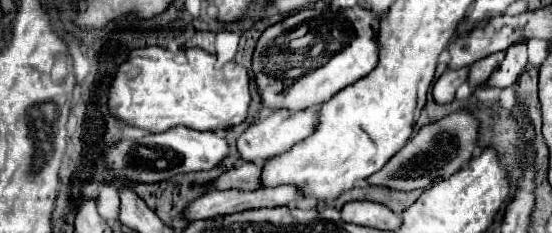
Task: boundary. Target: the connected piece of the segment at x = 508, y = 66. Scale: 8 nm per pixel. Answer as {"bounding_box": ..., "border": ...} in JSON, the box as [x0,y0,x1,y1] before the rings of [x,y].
{"bounding_box":[480,43,528,89],"border":[[[518,43],[518,45],[512,45],[508,51],[506,51],[506,59],[500,63],[500,67],[492,73],[492,77],[480,85],[482,89],[486,87],[498,87],[498,89],[506,89],[510,85],[514,85],[520,77],[520,73],[524,71],[528,63],[528,55],[526,55],[526,43]]]}

